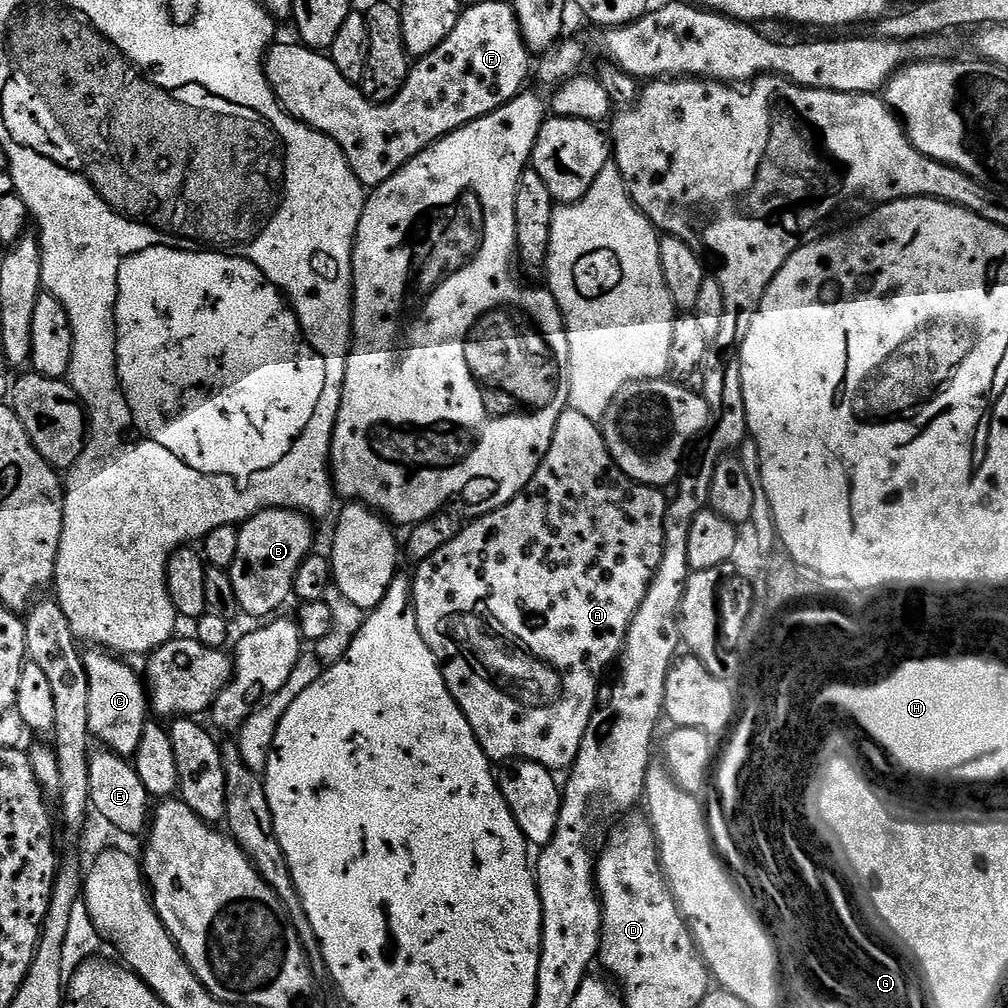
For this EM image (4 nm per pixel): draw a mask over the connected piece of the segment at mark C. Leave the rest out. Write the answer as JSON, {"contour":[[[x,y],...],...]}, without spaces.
{"contour":[[[99,646],[83,653],[86,674],[89,678],[89,728],[88,734],[97,745],[125,758],[135,757],[138,738],[150,716],[150,705],[145,681],[127,664],[127,659]]]}

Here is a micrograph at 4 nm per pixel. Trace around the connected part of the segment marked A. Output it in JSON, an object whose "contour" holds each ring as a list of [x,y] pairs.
{"contour":[[[569,406],[558,418],[550,450],[536,467],[534,478],[530,478],[523,492],[519,492],[502,507],[477,515],[473,524],[465,523],[460,533],[450,542],[446,542],[442,550],[430,554],[430,558],[415,565],[416,576],[411,577],[412,605],[418,618],[418,630],[422,638],[426,638],[426,646],[430,646],[430,650],[439,660],[446,686],[456,699],[456,705],[462,710],[466,722],[470,722],[470,730],[474,730],[474,738],[478,738],[489,760],[533,760],[553,770],[571,769],[572,763],[578,758],[586,726],[590,726],[590,718],[596,709],[596,698],[602,687],[600,679],[603,678],[608,663],[611,660],[613,663],[624,648],[630,622],[638,606],[642,606],[642,598],[650,586],[652,575],[662,562],[667,509],[668,502],[661,489],[631,480],[614,462],[604,441],[601,425],[586,418],[586,414],[578,414],[578,410]]]}

